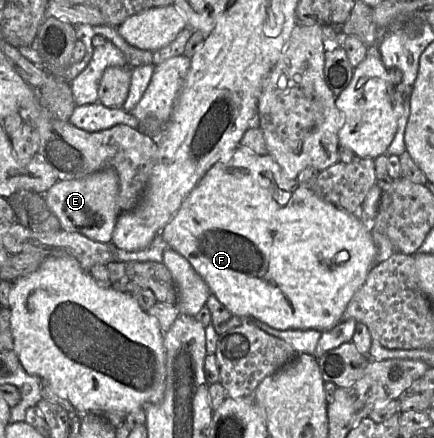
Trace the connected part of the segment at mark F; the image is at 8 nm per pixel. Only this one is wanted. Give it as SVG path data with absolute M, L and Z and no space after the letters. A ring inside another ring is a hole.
M241 146L227 158L216 162L202 177L190 194L184 199L181 207L161 231L168 246L189 261L194 270L207 283L211 294L234 315L247 320L259 320L279 330L329 331L341 322L341 317L357 290L364 284L370 270L375 264L377 248L371 231L374 222L366 226L357 213L349 213L330 202L319 198L313 190L303 186L297 179L285 176L277 161L269 154L258 155Z

